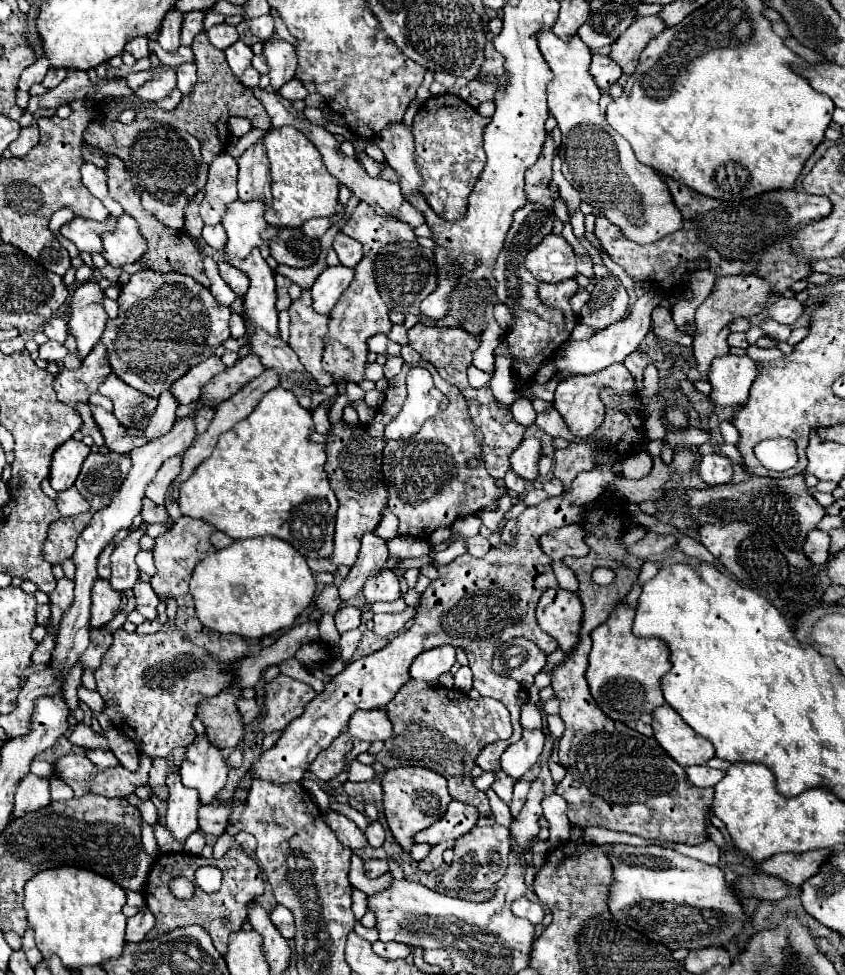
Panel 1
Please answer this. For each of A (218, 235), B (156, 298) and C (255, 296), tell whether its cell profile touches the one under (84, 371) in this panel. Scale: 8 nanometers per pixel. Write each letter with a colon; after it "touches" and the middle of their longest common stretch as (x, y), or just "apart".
A: apart
B: touches (106, 355)
C: apart

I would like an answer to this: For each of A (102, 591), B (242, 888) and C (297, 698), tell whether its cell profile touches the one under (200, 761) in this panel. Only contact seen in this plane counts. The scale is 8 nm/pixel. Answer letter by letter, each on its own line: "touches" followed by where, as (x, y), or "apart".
A: apart
B: apart
C: apart

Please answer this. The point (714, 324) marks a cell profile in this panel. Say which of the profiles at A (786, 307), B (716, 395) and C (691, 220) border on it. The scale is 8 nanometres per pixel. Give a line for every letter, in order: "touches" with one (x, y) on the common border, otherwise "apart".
A: touches (767, 302)
B: touches (713, 360)
C: touches (751, 273)

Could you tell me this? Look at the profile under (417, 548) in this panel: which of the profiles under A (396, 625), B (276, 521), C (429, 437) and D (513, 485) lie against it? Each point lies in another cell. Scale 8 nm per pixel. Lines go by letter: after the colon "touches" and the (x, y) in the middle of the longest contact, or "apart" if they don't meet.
A: apart
B: apart
C: touches (414, 537)
D: apart

